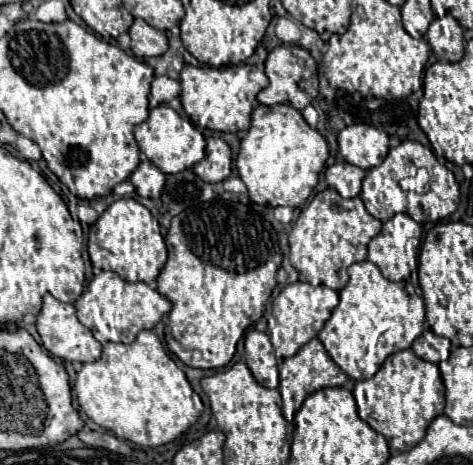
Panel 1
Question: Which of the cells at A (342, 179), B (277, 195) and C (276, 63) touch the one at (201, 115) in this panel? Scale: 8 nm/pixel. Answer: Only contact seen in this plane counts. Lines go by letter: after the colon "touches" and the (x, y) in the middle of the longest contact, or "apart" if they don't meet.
A: apart
B: touches (251, 118)
C: touches (265, 87)

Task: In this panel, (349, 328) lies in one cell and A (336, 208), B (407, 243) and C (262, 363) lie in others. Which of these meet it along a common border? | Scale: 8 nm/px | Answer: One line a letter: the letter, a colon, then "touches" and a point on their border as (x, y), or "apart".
A: touches (348, 274)
B: touches (383, 274)
C: apart

